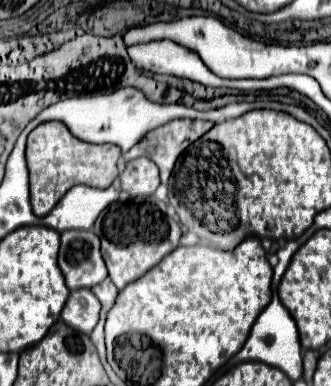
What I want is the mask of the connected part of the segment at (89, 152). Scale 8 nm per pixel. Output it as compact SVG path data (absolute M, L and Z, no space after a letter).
M42 122L36 126L26 144L26 162L30 170L30 204L36 216L46 216L56 202L76 184L106 188L118 176L116 162L120 148L114 144L88 144L70 134L62 122Z

